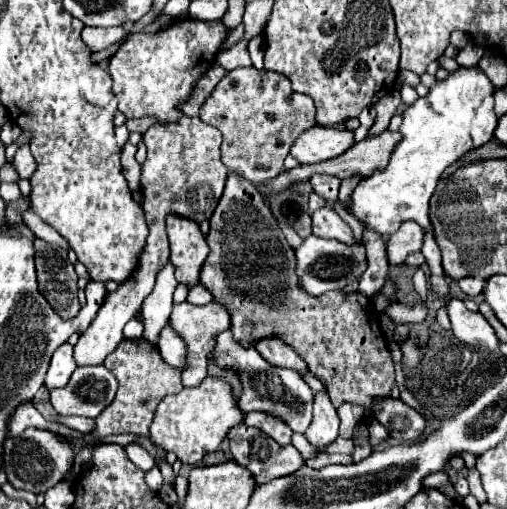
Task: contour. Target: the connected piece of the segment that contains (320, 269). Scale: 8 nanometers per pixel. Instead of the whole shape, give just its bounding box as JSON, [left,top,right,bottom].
[295,234,367,296]

